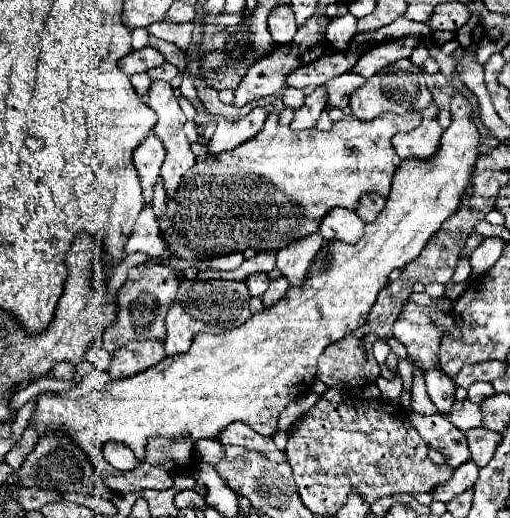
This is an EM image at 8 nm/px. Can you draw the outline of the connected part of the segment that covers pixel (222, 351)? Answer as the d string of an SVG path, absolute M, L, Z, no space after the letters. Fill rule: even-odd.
M455 90L451 96L451 126L441 134L441 144L437 152L425 160L407 158L399 166L393 176L391 194L385 202L385 208L377 214L377 218L365 224L365 234L357 244L345 244L341 240L327 240L325 246L317 252L307 276L303 278L303 286L291 286L287 294L273 304L271 308L263 308L259 314L251 316L245 324L223 332L223 334L197 334L191 350L185 354L173 354L161 360L159 364L133 374L129 378L111 380L105 390L91 392L79 398L63 398L57 392L43 392L35 398L35 412L31 416L33 428L43 434L63 434L67 436L77 448L81 448L87 458L97 468L101 480L117 494L139 492L145 488L153 490L167 490L173 488L177 472L185 474L185 464L175 460L165 460L161 464L143 462L147 456L147 442L149 436L171 436L183 438L189 436L191 444L197 444L201 438L217 438L231 422L245 422L253 426L255 432L261 436L273 436L275 424L283 408L295 400L299 394L311 390L315 382L315 364L321 356L323 348L343 338L345 332L359 328L379 290L387 284L389 272L395 268L407 266L411 260L419 256L419 250L425 248L427 240L439 230L439 226L457 210L461 204L461 196L465 188L471 184L475 172L475 162L481 148L481 134L471 118L471 104L469 100ZM107 442L119 442L133 450L133 454L141 460L141 466L131 472L115 470L113 466L103 460L103 446Z

